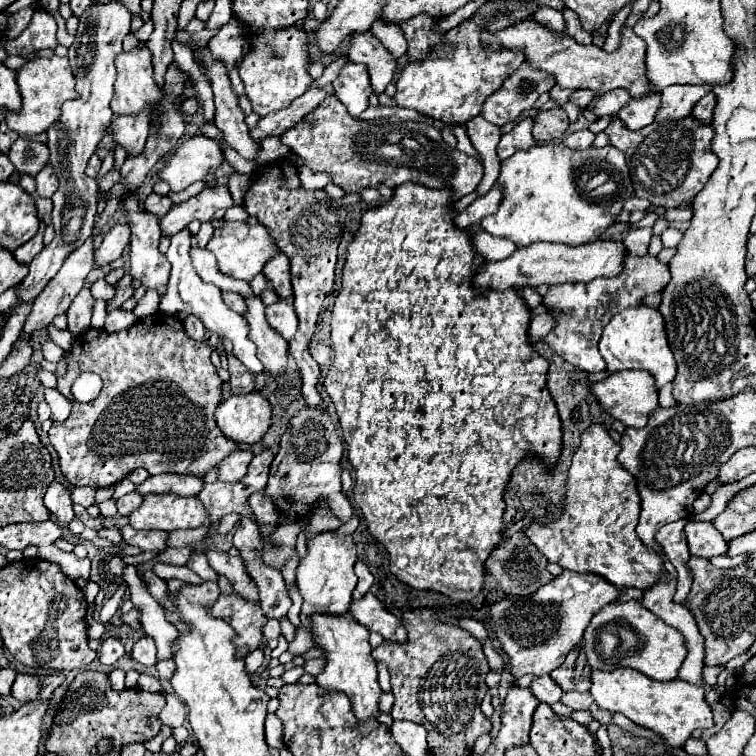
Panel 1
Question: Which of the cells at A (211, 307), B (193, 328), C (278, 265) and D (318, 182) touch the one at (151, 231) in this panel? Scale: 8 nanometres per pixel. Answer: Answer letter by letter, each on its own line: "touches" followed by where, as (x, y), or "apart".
A: touches (168, 276)
B: apart
C: apart
D: apart

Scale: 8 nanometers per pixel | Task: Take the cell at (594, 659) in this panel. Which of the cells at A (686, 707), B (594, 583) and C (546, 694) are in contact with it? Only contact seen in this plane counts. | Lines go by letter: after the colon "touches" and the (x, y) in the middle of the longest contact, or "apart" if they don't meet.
A: touches (637, 670)
B: touches (593, 615)
C: apart

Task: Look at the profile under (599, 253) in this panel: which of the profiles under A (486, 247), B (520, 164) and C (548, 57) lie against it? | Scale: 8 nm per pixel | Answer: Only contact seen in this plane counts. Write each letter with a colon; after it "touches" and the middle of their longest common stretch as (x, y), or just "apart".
A: touches (504, 258)
B: touches (558, 242)
C: apart

